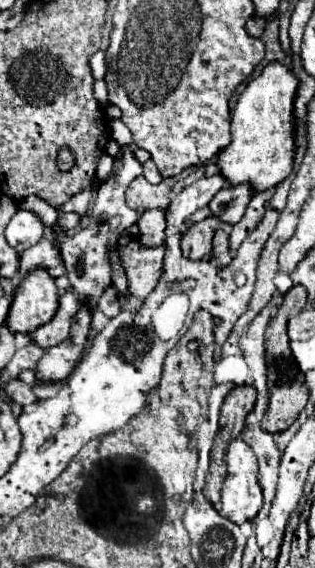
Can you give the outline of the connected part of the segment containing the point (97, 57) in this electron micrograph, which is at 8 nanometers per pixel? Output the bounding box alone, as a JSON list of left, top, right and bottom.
[91,50,105,80]

